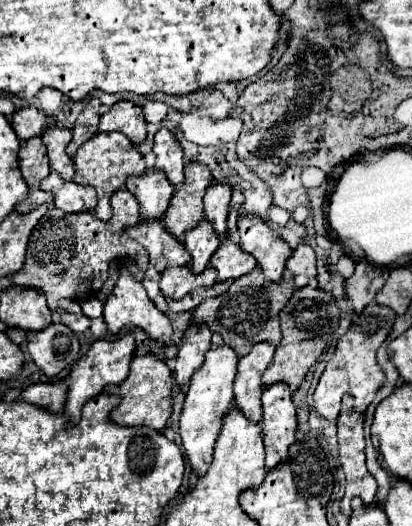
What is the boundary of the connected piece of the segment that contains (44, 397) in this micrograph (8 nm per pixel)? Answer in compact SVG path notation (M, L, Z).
M50 383L30 385L20 393L20 401L32 403L50 413L62 413L62 407L66 401L66 385L62 385L62 387L50 385Z

